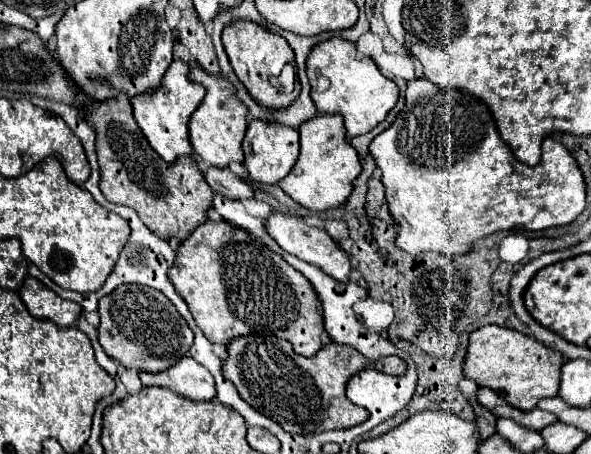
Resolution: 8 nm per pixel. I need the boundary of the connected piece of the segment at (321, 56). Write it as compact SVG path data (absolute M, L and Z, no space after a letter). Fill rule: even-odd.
M332 37L312 47L312 55L308 55L306 61L306 73L312 85L310 95L318 107L318 113L340 113L344 117L348 137L368 133L384 121L388 111L396 105L400 93L398 85L386 79L370 57L360 55L356 45L342 37ZM318 73L328 81L326 89L318 89Z

